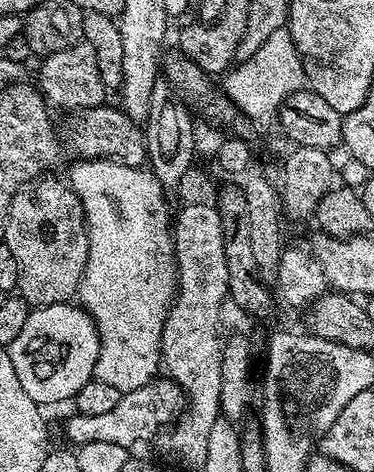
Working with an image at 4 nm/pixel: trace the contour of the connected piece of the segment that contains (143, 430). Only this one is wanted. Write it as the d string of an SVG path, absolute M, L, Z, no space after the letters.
M154 378L130 392L123 392L112 410L104 414L77 412L65 424L65 436L70 445L80 446L87 442L115 442L132 449L140 440L149 440L161 427L172 425L185 410L186 393L170 378Z

